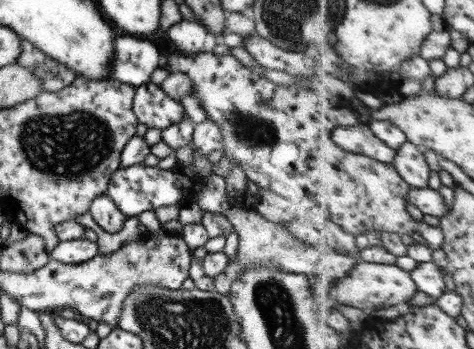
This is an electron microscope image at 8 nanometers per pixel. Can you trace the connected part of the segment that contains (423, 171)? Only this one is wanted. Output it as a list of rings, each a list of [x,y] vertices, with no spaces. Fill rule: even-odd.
[[[407,141],[407,143],[401,145],[393,163],[412,188],[429,187],[431,166],[427,162],[427,156],[425,156],[422,146]]]

